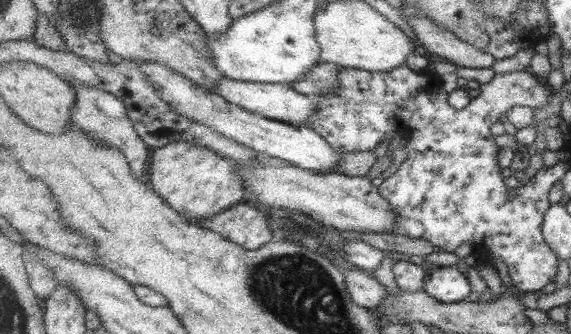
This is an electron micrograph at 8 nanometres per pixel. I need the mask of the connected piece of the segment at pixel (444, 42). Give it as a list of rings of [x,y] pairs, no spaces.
[[[411,17],[407,21],[418,37],[420,48],[457,68],[491,68],[495,64],[494,56],[461,40],[453,31],[442,29],[429,17]]]

